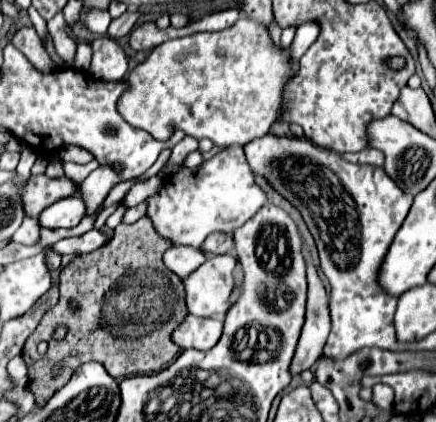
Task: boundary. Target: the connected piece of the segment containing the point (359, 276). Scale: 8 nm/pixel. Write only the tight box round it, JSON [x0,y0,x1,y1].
[244,134,414,358]

